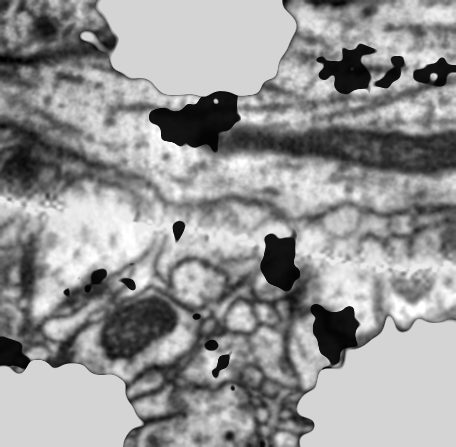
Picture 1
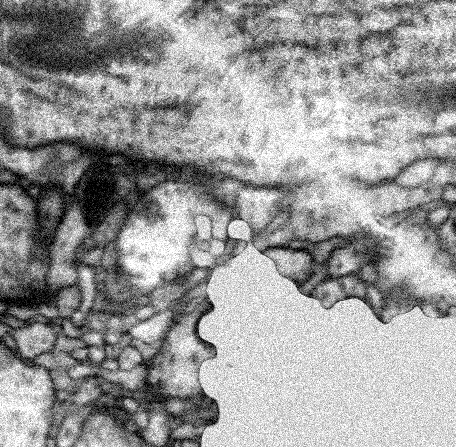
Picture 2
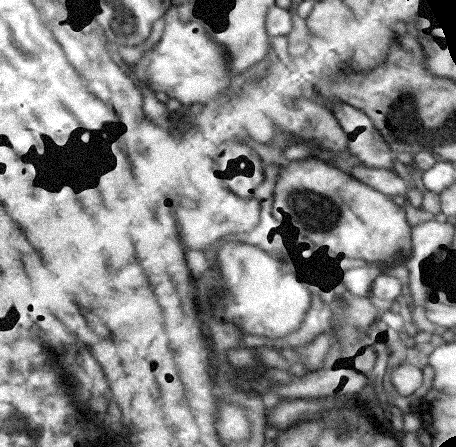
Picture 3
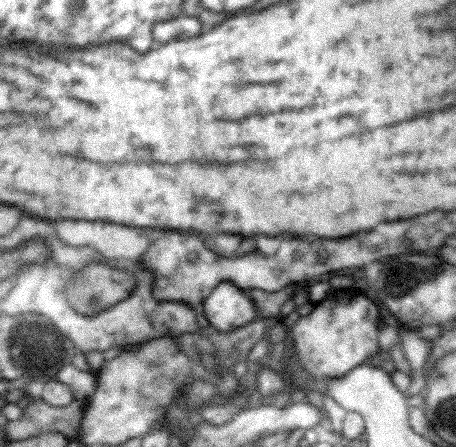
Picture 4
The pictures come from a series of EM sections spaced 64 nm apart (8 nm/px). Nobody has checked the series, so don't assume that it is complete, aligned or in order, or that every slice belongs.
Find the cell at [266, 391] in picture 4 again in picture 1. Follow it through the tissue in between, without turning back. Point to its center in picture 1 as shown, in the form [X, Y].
[252, 377]

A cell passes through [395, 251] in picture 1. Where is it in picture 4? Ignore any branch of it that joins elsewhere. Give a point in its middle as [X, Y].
[453, 256]

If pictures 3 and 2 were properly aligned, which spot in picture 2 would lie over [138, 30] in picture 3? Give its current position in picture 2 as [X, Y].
[451, 238]

